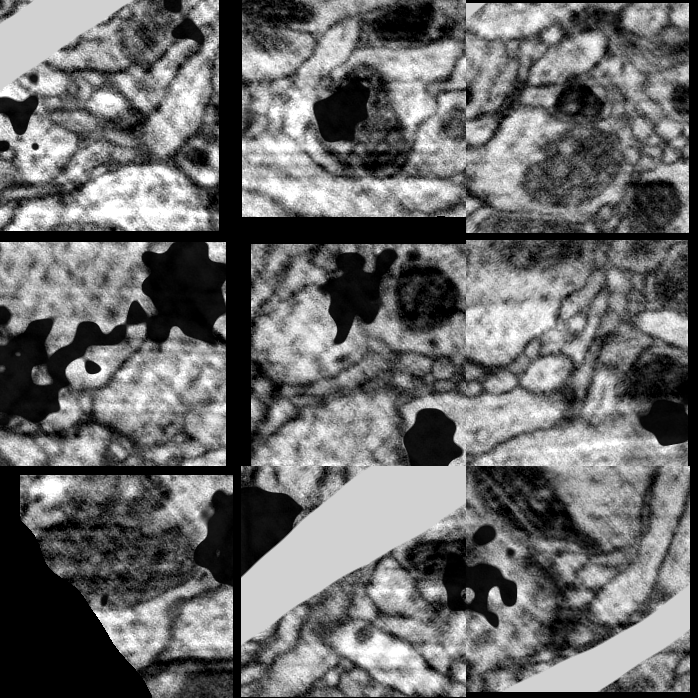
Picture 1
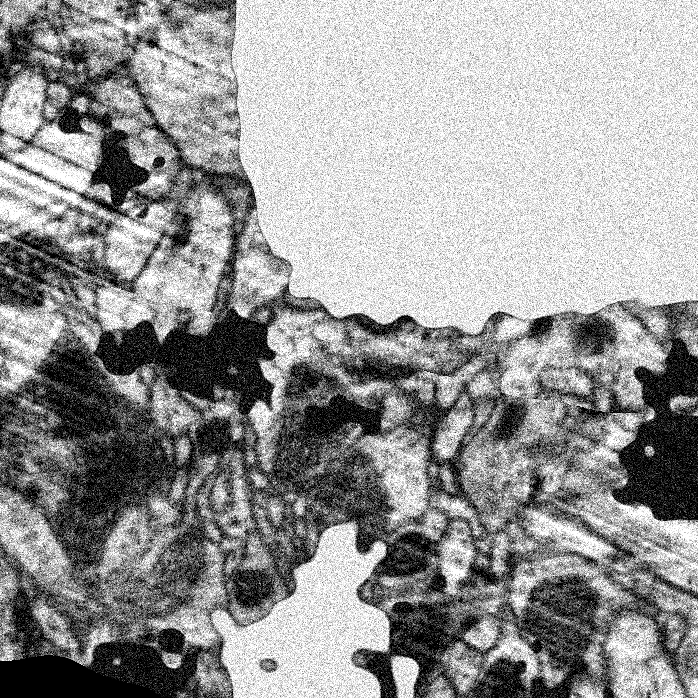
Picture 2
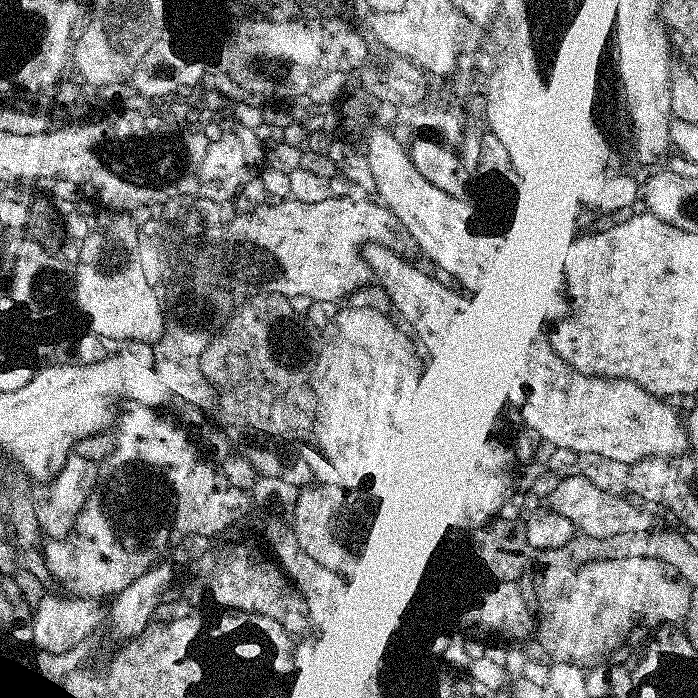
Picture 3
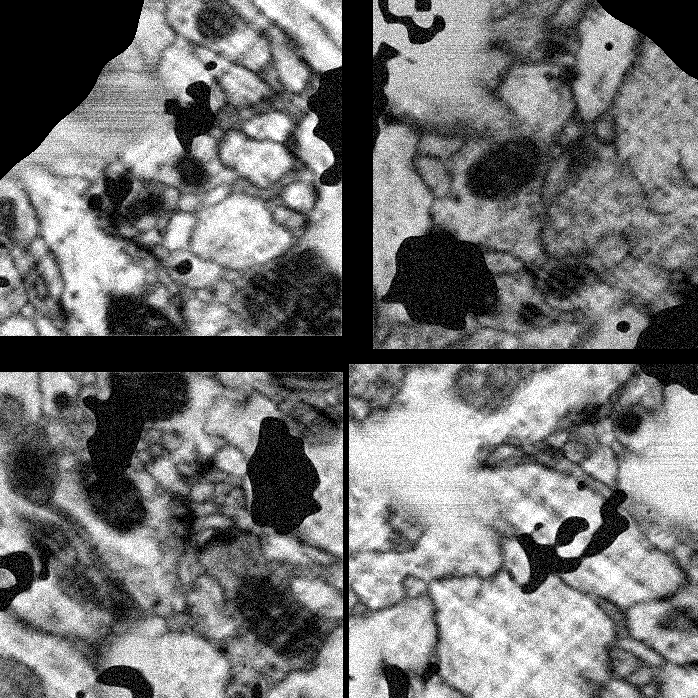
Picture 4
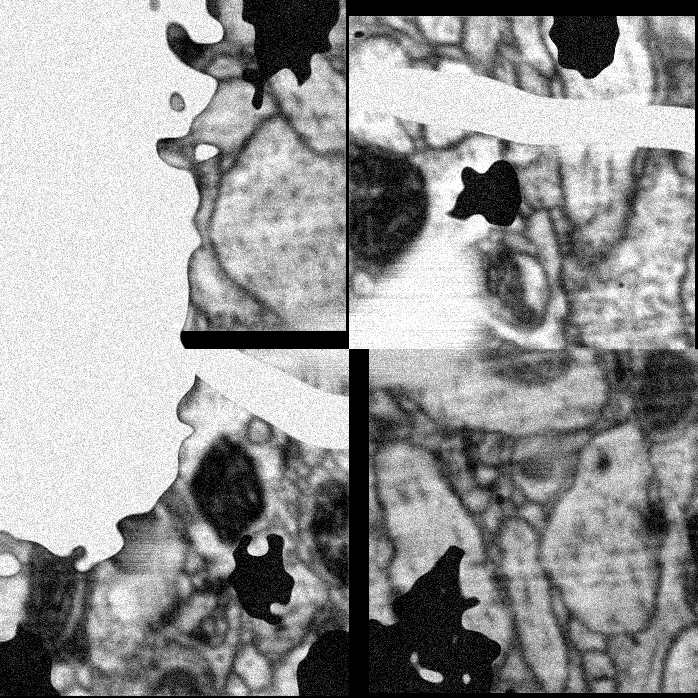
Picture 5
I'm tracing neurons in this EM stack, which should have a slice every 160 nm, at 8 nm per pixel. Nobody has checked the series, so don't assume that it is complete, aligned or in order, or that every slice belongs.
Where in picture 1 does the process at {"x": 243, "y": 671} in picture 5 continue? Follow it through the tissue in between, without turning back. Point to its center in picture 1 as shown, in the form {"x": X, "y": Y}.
{"x": 543, "y": 374}

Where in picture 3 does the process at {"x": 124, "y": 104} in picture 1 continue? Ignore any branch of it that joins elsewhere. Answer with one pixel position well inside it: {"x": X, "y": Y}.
{"x": 548, "y": 529}

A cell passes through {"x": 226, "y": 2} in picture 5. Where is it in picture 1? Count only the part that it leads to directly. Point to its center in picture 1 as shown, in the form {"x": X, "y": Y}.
{"x": 254, "y": 53}

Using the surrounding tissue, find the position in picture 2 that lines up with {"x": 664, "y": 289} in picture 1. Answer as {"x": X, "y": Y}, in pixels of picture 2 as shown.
{"x": 201, "y": 528}

